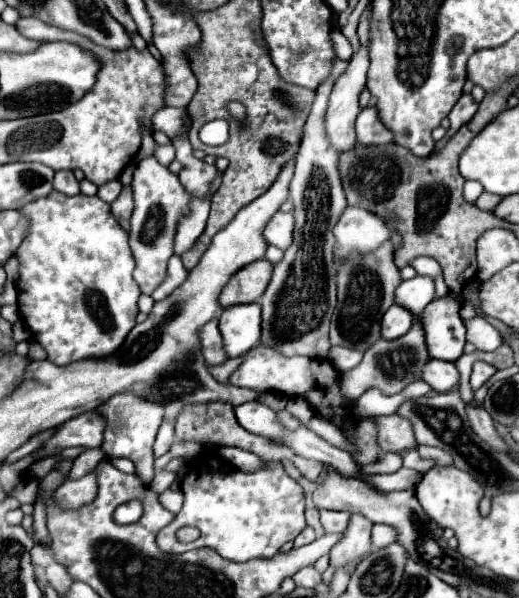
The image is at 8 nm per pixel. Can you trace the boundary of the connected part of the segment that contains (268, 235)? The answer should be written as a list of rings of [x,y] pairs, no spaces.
[[[277,211],[277,213],[269,219],[267,227],[263,229],[263,237],[265,237],[265,241],[271,243],[271,245],[277,245],[279,249],[287,249],[287,245],[291,245],[293,225],[295,225],[293,213]]]

